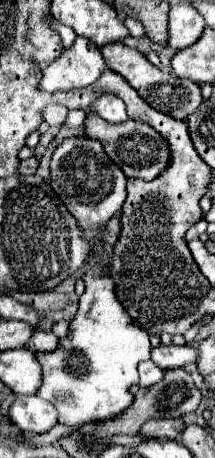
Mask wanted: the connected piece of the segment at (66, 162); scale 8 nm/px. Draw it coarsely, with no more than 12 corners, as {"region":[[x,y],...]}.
{"region":[[90,138],[64,140],[50,186],[92,250],[124,204],[126,176]]}

